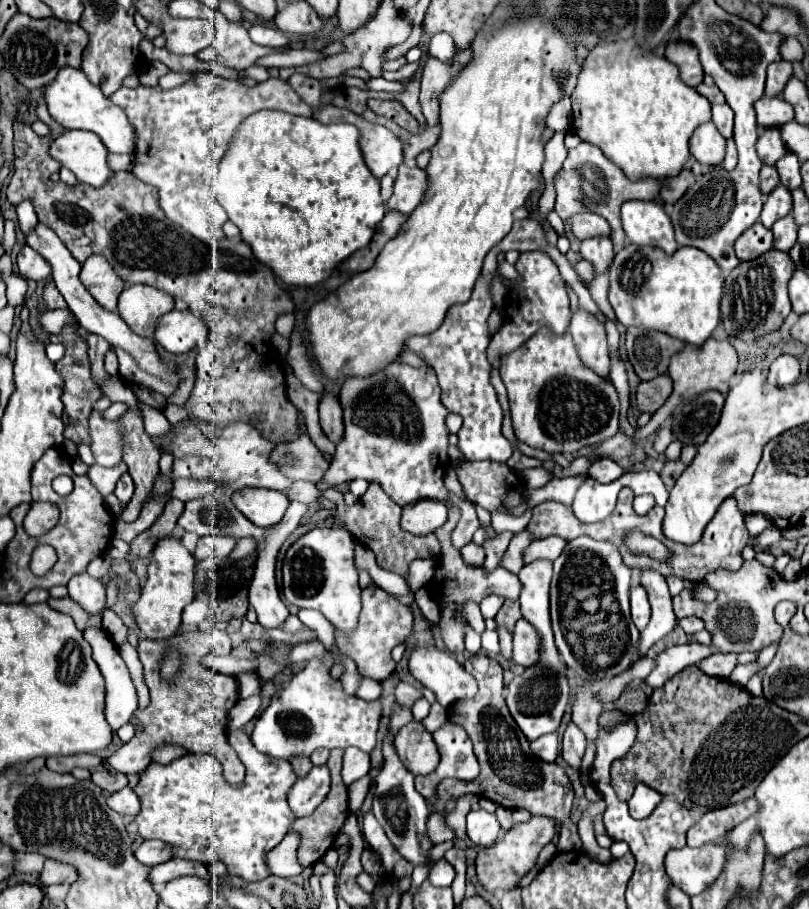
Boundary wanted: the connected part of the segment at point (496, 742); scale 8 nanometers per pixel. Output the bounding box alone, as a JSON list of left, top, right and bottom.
[434,653,582,851]

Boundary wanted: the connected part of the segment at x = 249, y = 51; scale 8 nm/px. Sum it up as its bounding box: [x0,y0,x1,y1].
[198,17,288,69]

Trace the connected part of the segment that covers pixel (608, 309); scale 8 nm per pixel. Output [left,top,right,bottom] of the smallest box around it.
[590,273,618,325]

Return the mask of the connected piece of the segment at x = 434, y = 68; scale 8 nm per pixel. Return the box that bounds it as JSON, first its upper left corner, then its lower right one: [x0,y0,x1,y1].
[420,49,472,125]

